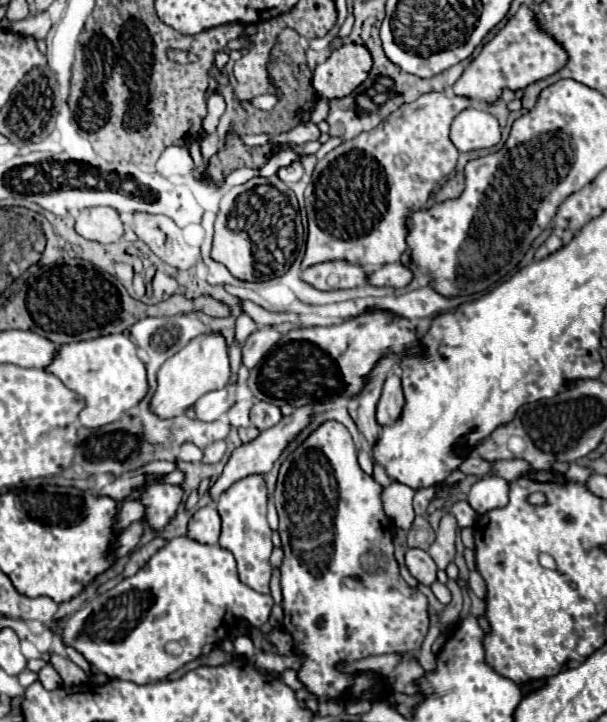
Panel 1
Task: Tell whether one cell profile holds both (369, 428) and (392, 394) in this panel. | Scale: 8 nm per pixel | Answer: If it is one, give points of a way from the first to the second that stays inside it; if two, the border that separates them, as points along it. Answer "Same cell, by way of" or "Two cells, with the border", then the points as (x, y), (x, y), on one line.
Two cells, with the border (381, 428), (380, 424), (377, 424), (376, 407), (379, 403), (379, 398), (381, 397), (383, 384), (385, 383), (386, 377), (390, 373)

